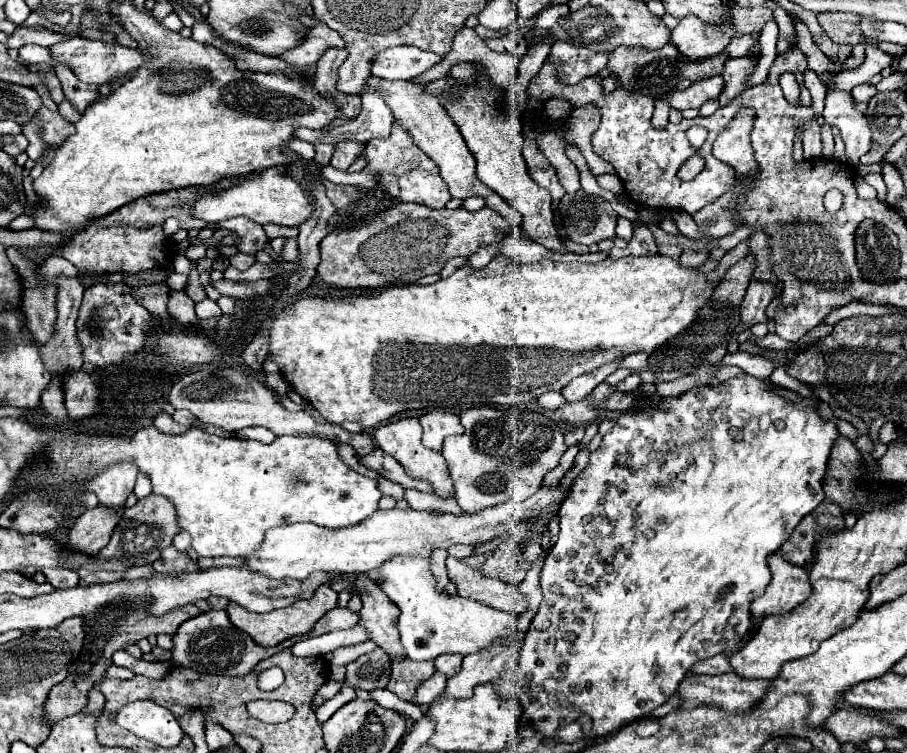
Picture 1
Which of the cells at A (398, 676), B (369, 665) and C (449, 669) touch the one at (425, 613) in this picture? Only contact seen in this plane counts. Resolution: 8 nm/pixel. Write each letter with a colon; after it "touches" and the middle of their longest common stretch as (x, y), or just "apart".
A: touches (419, 660)
B: apart
C: touches (449, 653)

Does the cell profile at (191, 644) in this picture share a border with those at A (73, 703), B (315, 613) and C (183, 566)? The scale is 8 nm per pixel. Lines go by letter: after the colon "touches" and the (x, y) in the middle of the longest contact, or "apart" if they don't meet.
A: touches (186, 620)
B: touches (250, 636)
C: apart

